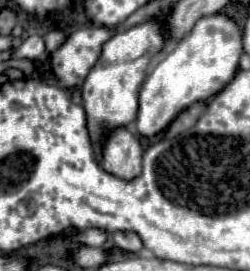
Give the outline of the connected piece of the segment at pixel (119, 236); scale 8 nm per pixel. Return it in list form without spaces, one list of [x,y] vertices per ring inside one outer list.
[[[117,231],[117,233],[113,235],[113,241],[115,241],[115,245],[117,245],[119,249],[123,249],[123,251],[133,251],[133,253],[137,253],[137,251],[141,251],[141,247],[143,247],[139,235],[137,235],[137,233],[131,233],[131,231]]]

